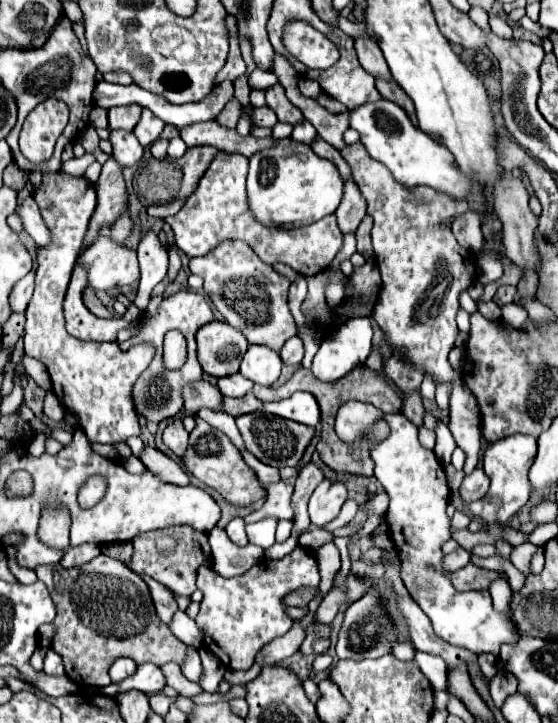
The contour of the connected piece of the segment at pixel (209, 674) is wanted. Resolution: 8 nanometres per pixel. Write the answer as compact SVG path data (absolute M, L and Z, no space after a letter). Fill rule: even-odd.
M203 647L200 650L200 658L202 658L202 666L204 666L204 674L202 674L202 680L200 680L200 686L206 690L206 692L216 692L218 690L218 684L222 680L222 673L225 673L226 667L218 658L210 652L207 648Z

